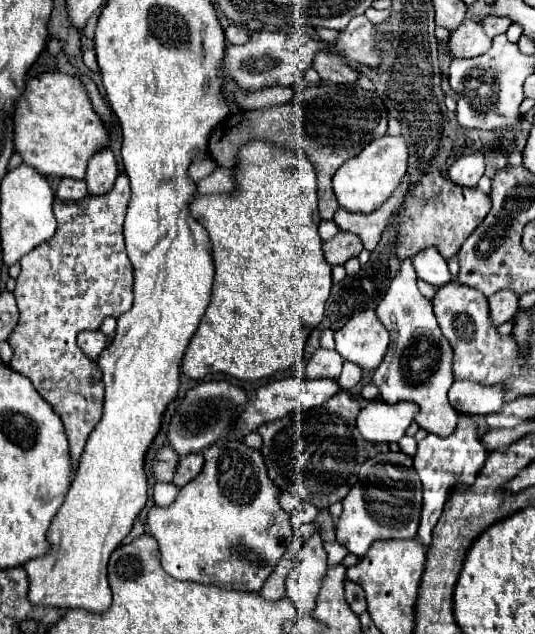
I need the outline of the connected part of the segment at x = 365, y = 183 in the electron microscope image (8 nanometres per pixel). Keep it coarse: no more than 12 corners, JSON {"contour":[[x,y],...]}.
{"contour":[[382,136],[334,174],[356,214],[378,210],[406,174],[402,136]]}

